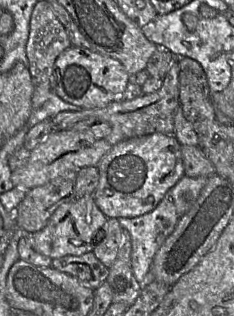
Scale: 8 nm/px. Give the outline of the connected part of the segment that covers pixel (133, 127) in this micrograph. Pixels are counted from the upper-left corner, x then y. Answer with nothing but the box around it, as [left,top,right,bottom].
[50,57,179,145]

